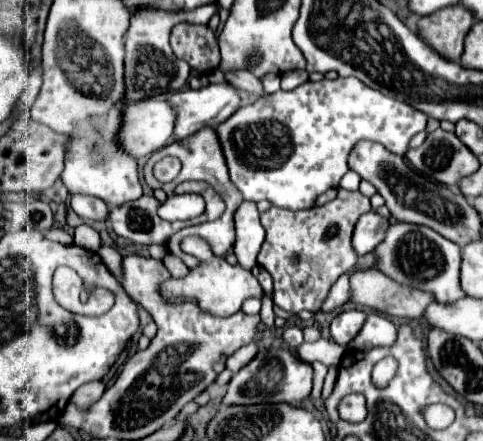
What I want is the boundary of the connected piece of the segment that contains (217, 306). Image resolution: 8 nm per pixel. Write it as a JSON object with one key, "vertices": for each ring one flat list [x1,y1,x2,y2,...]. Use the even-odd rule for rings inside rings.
{"vertices":[[188,236,182,240,182,250,186,254,199,257,200,266,196,270,190,270,190,274,186,278,180,278,180,280,170,278,168,282,164,282,160,292,166,300,178,298,178,296,182,296,184,299,196,299,202,310,208,310,210,314,216,314,216,316,236,314,242,308,244,300,248,300,248,298,262,300,264,292,262,292,258,280,252,276,252,272,244,270,242,266,228,264,224,258,216,258,206,240,202,240,198,236],[194,240,198,240,198,242,194,242]]}

